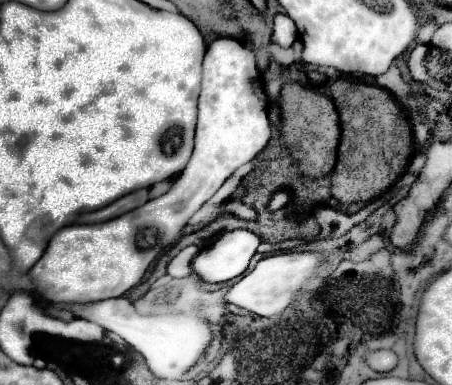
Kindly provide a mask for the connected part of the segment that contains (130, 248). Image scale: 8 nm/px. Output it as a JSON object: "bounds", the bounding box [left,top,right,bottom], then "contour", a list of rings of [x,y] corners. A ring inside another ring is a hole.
{"bounds":[29,38,271,302],"contour":[[[215,38],[203,60],[203,86],[199,96],[199,120],[195,150],[173,188],[147,204],[101,224],[71,224],[49,242],[41,260],[29,270],[37,294],[49,302],[97,302],[119,298],[137,286],[161,248],[175,244],[189,218],[207,202],[221,184],[243,164],[253,160],[271,138],[267,96],[251,48],[233,38]],[[143,228],[157,228],[161,246],[139,250],[135,236]]]}

